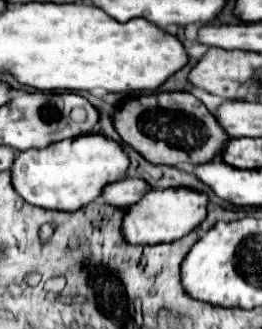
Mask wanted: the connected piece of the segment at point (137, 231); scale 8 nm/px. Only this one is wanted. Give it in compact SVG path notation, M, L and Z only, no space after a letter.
M151 189L141 201L123 211L121 233L131 245L171 243L191 233L205 219L207 205L207 195L193 189Z

